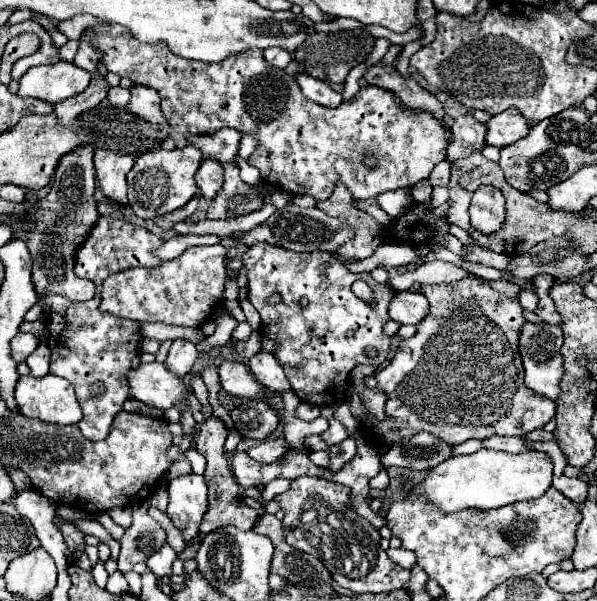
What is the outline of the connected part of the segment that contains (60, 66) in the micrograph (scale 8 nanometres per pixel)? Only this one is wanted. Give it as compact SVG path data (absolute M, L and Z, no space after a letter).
M53 63L31 67L19 81L19 97L33 97L57 105L83 93L89 85L89 73L73 63Z

